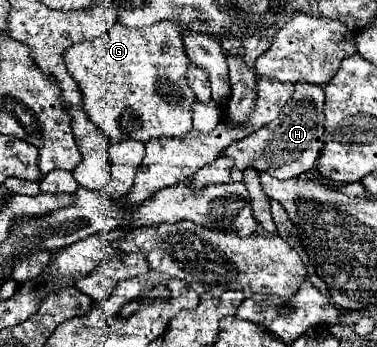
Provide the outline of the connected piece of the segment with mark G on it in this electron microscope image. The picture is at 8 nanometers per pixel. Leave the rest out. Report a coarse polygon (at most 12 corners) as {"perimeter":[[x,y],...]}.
{"perimeter":[[117,22],[65,50],[111,144],[191,130],[185,26]]}

